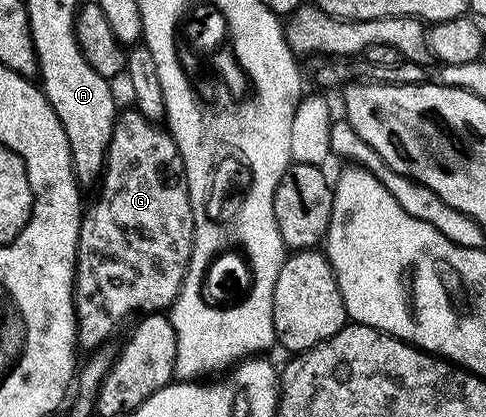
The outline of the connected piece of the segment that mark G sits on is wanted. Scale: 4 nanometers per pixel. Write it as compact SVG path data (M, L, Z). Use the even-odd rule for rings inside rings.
M136 108L129 109L123 109L114 120L106 164L96 186L98 195L91 206L85 207L79 229L74 308L78 323L77 345L81 349L83 346L86 352L105 347L109 343L106 341L135 316L143 312L162 312L173 306L186 279L194 247L194 209L178 145L165 125L145 118Z

